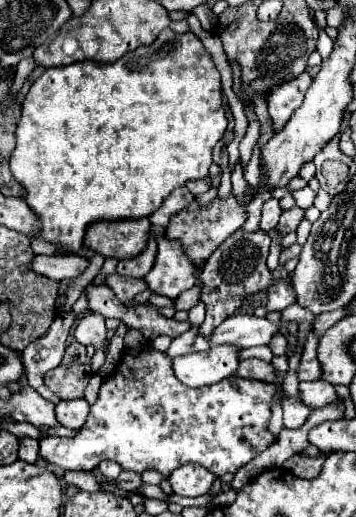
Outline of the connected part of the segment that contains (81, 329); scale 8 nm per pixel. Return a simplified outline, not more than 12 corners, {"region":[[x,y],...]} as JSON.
{"region":[[86,314],[74,338],[96,350],[106,348],[104,318]]}

